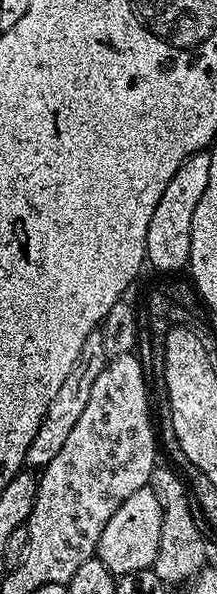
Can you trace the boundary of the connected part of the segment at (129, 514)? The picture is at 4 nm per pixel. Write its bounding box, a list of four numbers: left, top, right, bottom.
[96,486,163,578]

